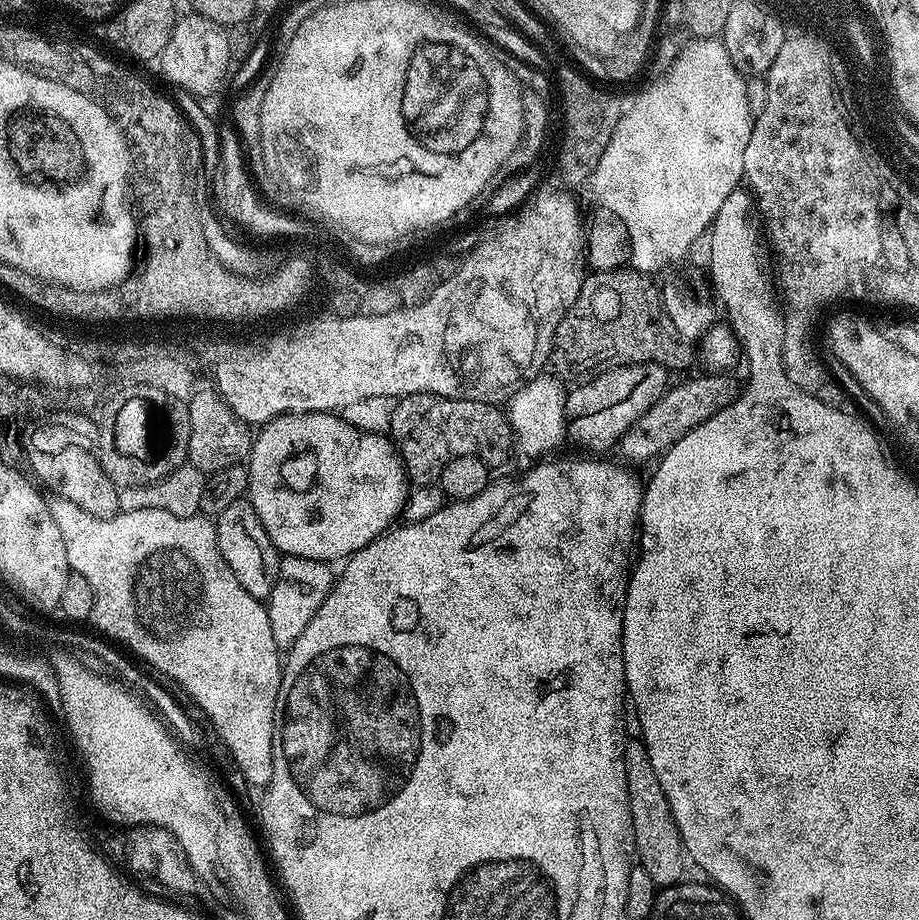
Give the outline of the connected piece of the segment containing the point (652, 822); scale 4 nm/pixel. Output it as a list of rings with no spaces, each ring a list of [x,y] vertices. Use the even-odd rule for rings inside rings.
[[[624,772],[626,774],[626,790],[628,791],[628,809],[632,819],[630,840],[634,845],[634,856],[638,866],[650,874],[650,878],[658,886],[679,884],[685,879],[684,864],[686,853],[680,841],[680,831],[672,817],[666,794],[658,782],[658,774],[654,772]]]

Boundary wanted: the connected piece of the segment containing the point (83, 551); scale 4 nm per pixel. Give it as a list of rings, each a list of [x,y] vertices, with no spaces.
[[[55,494],[47,497],[50,518],[54,518],[54,526],[58,526],[58,534],[62,534],[62,546],[66,546],[66,558],[68,567],[73,572],[82,574],[86,582],[94,589],[94,610],[90,621],[91,627],[97,628],[99,635],[112,640],[117,640],[120,644],[125,644],[129,648],[133,657],[141,656],[150,667],[153,673],[161,672],[164,676],[169,676],[173,680],[172,684],[186,692],[193,704],[205,712],[207,723],[212,724],[214,731],[220,735],[222,743],[228,747],[228,752],[232,755],[231,763],[238,769],[239,775],[248,784],[267,785],[272,773],[272,719],[274,718],[274,706],[276,705],[276,695],[280,689],[280,674],[282,671],[282,652],[277,648],[273,635],[270,634],[270,620],[268,618],[267,607],[261,601],[255,600],[234,578],[230,566],[222,558],[216,542],[216,525],[211,519],[203,520],[203,515],[197,514],[190,518],[178,518],[174,514],[166,514],[166,510],[130,510],[129,512],[117,512],[110,518],[94,518],[94,514],[86,514],[74,502]]]

